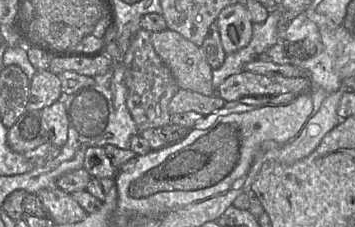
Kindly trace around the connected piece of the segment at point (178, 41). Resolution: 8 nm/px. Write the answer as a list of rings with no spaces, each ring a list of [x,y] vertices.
[[[169,29],[151,33],[150,40],[180,89],[205,96],[217,94],[212,84],[212,68],[200,47]]]

